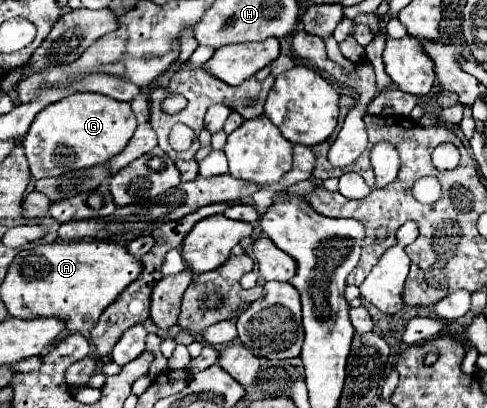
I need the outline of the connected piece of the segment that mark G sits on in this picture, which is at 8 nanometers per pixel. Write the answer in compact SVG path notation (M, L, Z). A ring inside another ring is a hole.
M72 94L64 100L46 106L30 124L22 142L30 164L32 178L62 176L70 170L104 164L120 154L136 130L136 116L126 102L118 102L102 94Z

